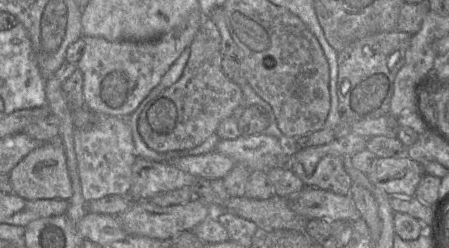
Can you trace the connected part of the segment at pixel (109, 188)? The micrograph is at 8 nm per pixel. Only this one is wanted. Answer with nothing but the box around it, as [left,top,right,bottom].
[74,114,136,202]

